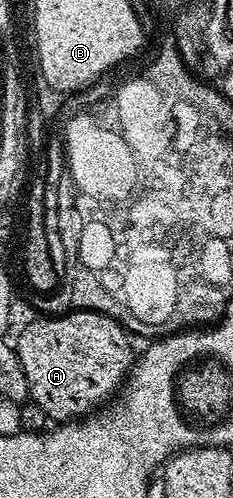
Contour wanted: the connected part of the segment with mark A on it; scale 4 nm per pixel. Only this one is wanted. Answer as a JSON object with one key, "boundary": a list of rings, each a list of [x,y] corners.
{"boundary":[[[78,309],[77,311],[69,311],[62,316],[52,317],[43,315],[39,321],[34,321],[31,325],[26,325],[22,329],[22,334],[16,340],[16,350],[20,361],[20,367],[23,368],[24,378],[27,379],[29,400],[38,404],[41,410],[45,411],[50,419],[58,423],[69,423],[85,418],[87,415],[93,414],[95,411],[103,408],[121,390],[135,360],[136,349],[130,346],[131,334],[127,332],[123,324],[118,322],[116,318],[110,317],[108,314],[97,313],[91,309]]]}

